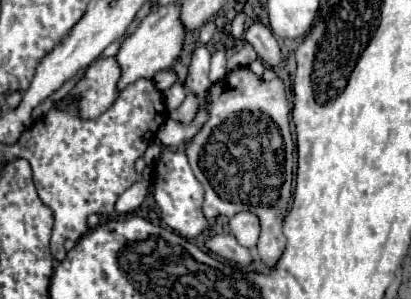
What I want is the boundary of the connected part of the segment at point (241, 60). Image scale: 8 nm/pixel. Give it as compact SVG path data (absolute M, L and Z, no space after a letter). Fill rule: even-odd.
M243 42L241 48L237 48L237 50L229 56L229 60L227 60L227 72L235 70L235 68L239 68L239 66L249 66L253 60L257 60L257 54L253 54L253 48L251 48L247 42Z

